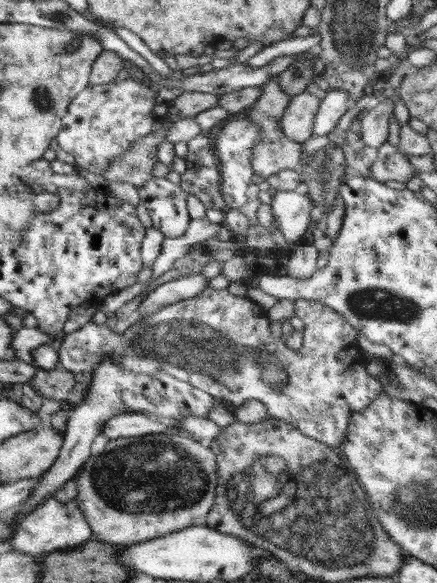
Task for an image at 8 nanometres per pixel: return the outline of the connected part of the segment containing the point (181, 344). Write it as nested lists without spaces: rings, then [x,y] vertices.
[[[207,287],[195,297],[172,303],[141,318],[121,334],[114,334],[113,329],[107,328],[105,323],[96,325],[92,321],[77,331],[66,334],[57,346],[59,368],[72,371],[76,376],[83,373],[92,377],[99,362],[111,358],[128,372],[171,374],[234,408],[248,401],[261,401],[267,407],[269,419],[288,421],[303,435],[331,448],[339,447],[353,411],[363,410],[378,393],[388,387],[380,378],[365,370],[367,361],[358,347],[358,331],[340,313],[315,300],[297,299],[294,314],[304,324],[302,346],[296,350],[289,349],[283,337],[272,336],[267,312],[247,295],[235,296],[226,289]]]

